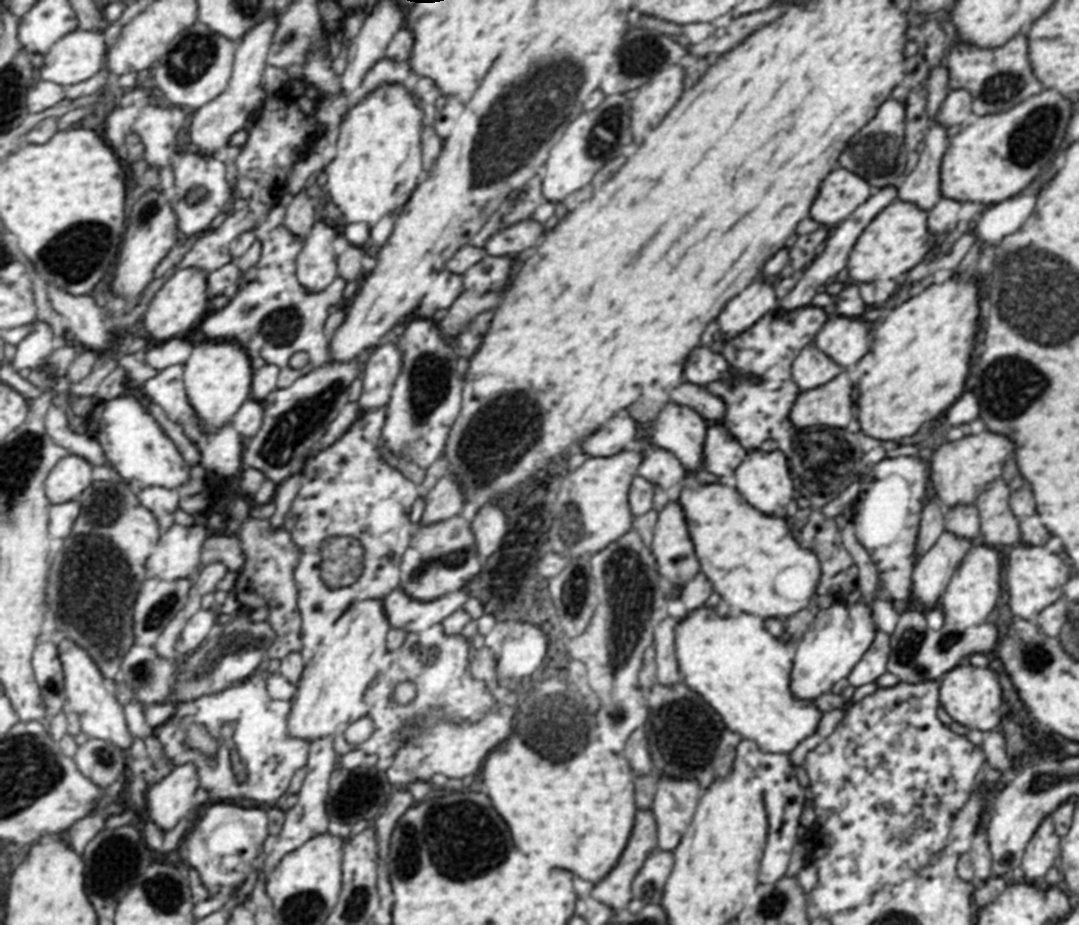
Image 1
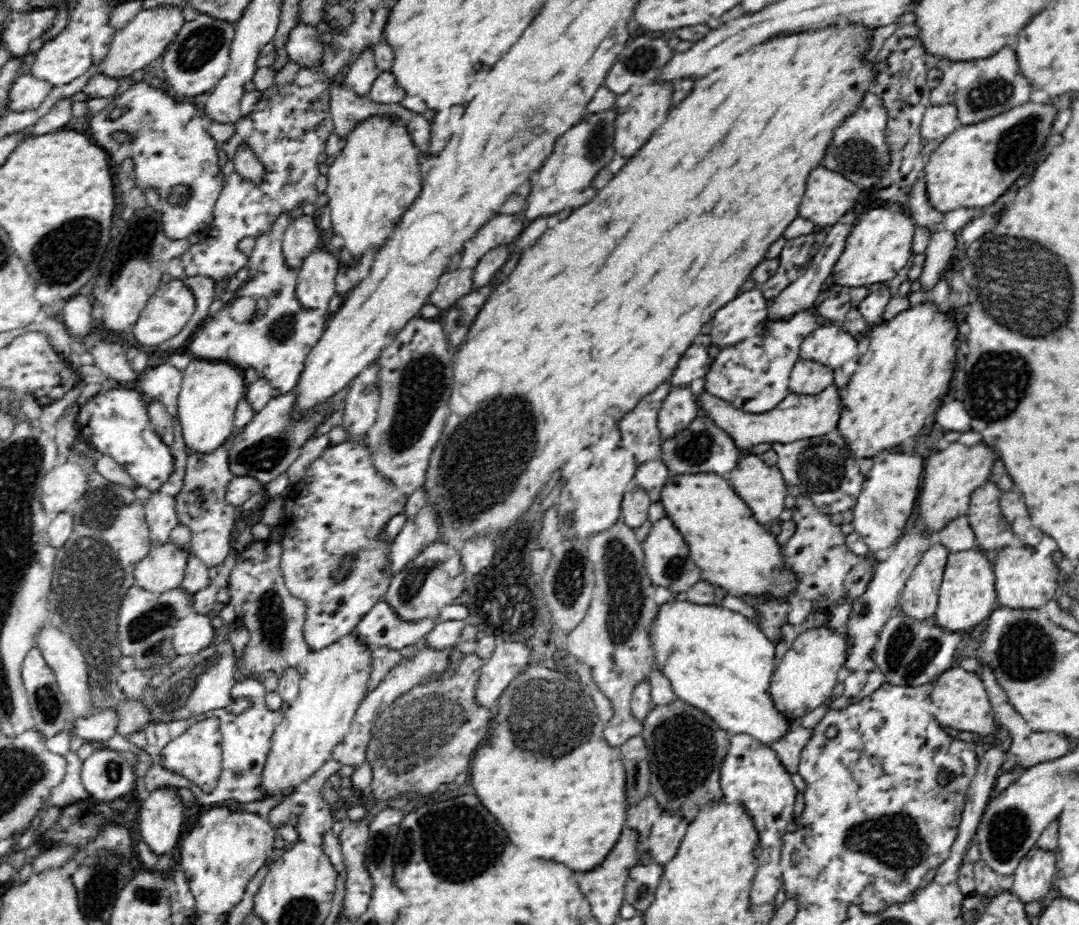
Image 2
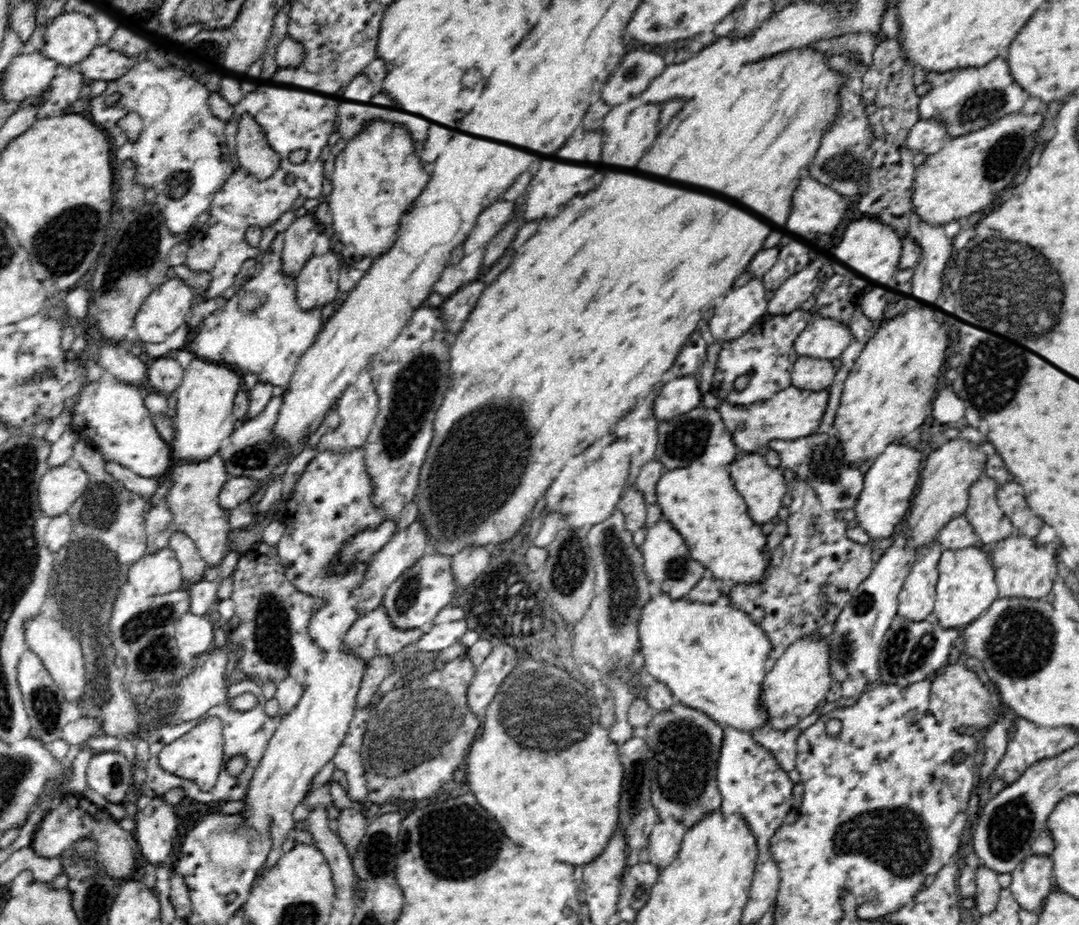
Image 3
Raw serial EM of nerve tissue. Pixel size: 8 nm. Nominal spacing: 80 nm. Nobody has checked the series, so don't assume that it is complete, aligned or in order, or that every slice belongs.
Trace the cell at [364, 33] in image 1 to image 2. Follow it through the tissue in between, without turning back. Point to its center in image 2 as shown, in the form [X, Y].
[362, 78]

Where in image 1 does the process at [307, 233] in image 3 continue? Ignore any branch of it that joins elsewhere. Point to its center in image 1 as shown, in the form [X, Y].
[300, 219]

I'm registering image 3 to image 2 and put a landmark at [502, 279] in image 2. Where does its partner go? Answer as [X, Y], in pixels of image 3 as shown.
[506, 269]

